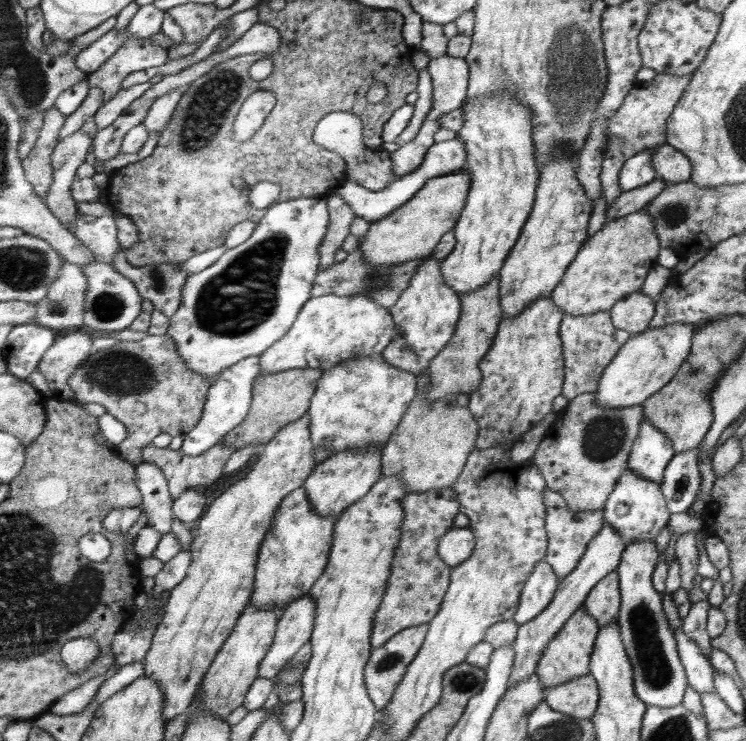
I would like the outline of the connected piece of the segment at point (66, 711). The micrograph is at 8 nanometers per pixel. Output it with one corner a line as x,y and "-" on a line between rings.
108,674
99,676
98,678
93,678
90,682
79,686
76,690
68,692
68,694
59,698
52,705
52,710
50,712
61,716
85,713
85,710
89,708
98,696
101,686
108,679

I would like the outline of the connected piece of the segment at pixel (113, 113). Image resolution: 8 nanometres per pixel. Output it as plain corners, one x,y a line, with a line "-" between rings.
150,83
137,84
132,88
123,88
116,97
106,102
106,105
98,112
96,124
99,131
108,129
114,125
120,116
148,92
152,85

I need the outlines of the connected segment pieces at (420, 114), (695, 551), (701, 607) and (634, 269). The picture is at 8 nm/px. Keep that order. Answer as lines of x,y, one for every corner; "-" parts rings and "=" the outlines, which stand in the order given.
429,68
421,71
421,79
419,82
419,99
416,106
416,114
414,116
413,122
410,124
410,127
400,139
396,141
398,146
403,147
410,142
414,142
418,138
418,134
422,132
426,120
430,118
432,110
434,110
434,96
435,96
435,86
432,73
429,71
=
695,532
681,534
676,544
676,560
680,563
681,588
690,591
694,587
693,578
698,575
699,548
=
707,601
692,603
688,614
682,620
682,629
686,633
686,638
690,638
708,660
712,652
711,639
706,631
710,608
712,606
=
645,208
610,220
582,244
551,292
551,299
566,314
580,316
609,311
623,296
641,290
647,272
657,262
660,249
658,236
654,233
653,218

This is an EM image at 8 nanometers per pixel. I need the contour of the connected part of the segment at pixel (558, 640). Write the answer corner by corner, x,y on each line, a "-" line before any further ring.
582,604
582,607
578,608
570,619
566,620
566,623
562,624
562,629
554,635
554,638
546,645
546,649
542,651
542,657
538,661
535,673
539,676
544,690
589,673
590,656
598,631
598,623
586,613
586,607

